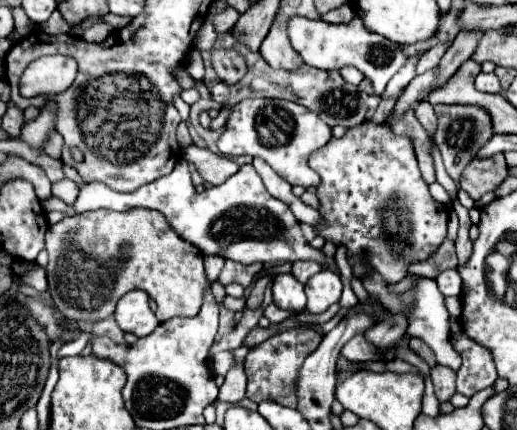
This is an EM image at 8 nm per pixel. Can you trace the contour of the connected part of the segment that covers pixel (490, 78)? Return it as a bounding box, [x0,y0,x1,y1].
[476,73,500,93]

